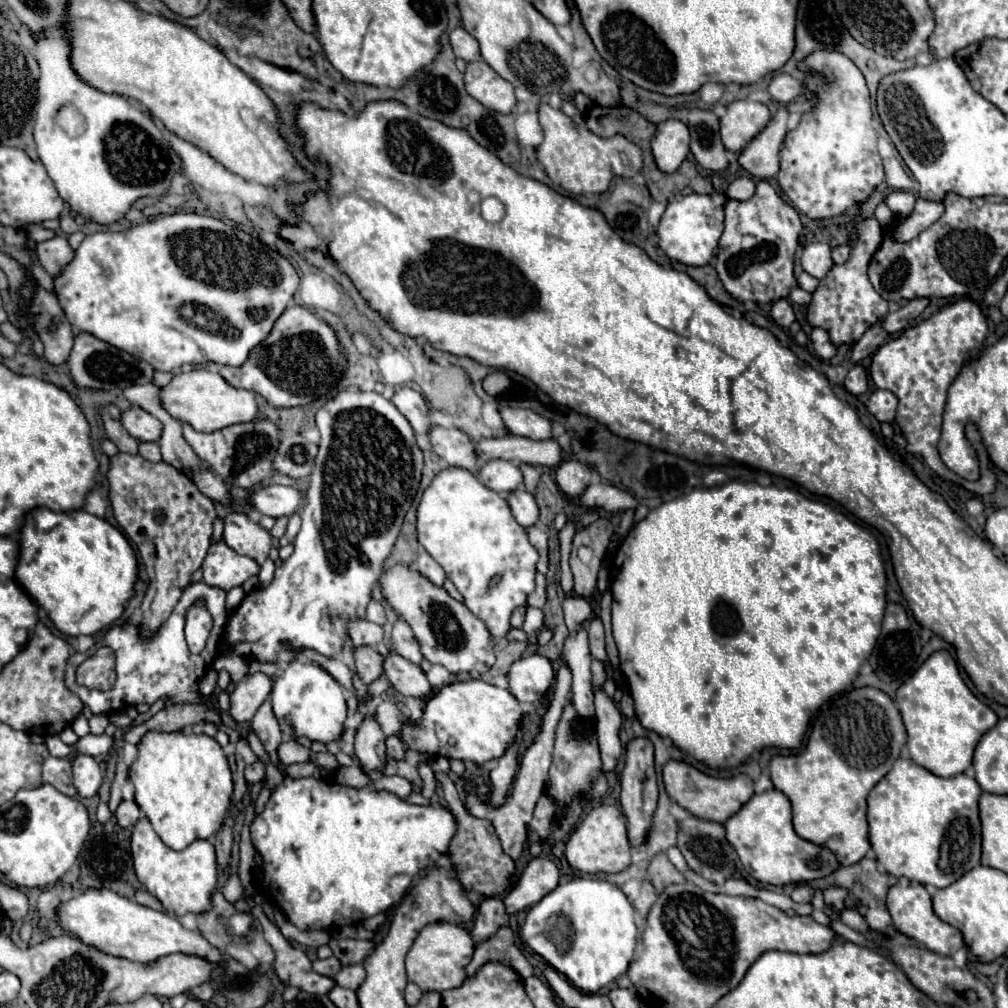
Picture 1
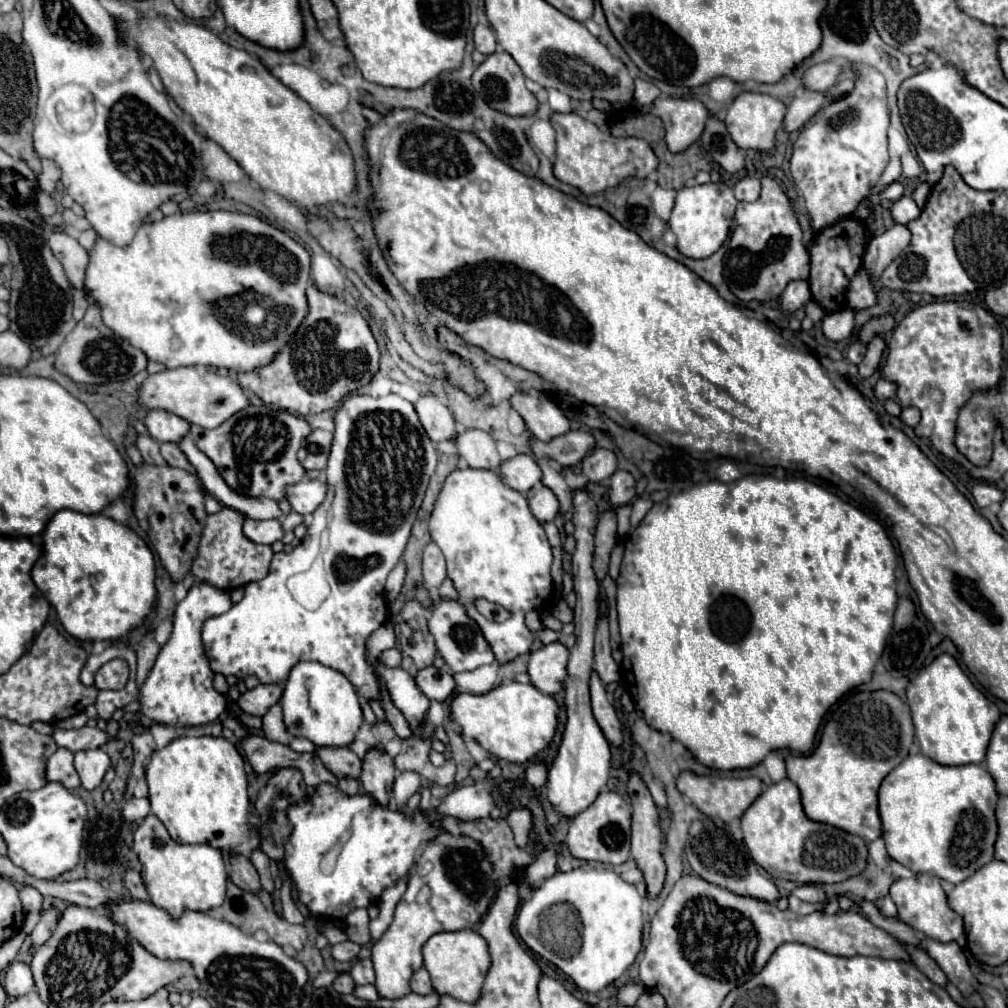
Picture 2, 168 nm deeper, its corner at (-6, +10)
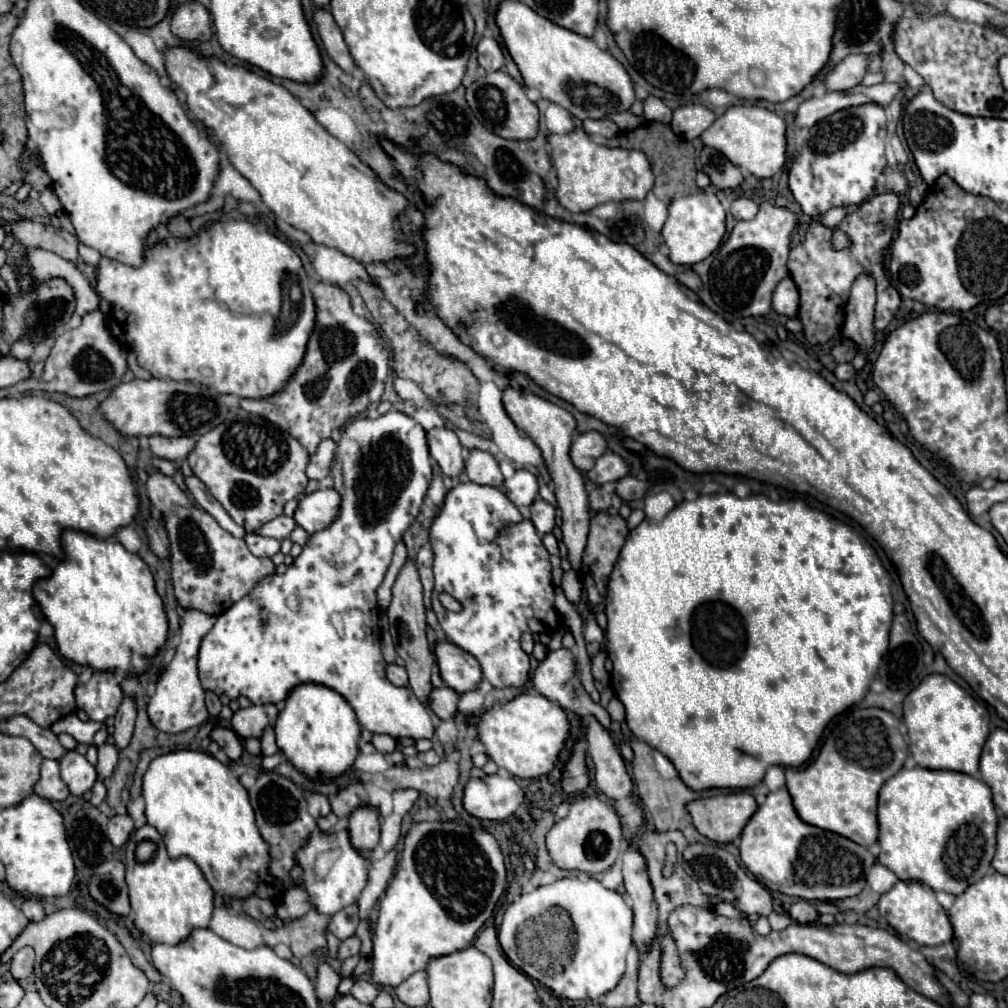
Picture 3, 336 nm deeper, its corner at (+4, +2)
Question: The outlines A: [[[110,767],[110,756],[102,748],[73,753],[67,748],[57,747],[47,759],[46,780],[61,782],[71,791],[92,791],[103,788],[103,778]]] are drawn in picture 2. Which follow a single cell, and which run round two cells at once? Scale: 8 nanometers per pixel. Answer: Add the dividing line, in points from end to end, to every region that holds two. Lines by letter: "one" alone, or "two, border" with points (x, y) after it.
A: two, border (74, 753), (73, 765), (79, 776), (81, 789)

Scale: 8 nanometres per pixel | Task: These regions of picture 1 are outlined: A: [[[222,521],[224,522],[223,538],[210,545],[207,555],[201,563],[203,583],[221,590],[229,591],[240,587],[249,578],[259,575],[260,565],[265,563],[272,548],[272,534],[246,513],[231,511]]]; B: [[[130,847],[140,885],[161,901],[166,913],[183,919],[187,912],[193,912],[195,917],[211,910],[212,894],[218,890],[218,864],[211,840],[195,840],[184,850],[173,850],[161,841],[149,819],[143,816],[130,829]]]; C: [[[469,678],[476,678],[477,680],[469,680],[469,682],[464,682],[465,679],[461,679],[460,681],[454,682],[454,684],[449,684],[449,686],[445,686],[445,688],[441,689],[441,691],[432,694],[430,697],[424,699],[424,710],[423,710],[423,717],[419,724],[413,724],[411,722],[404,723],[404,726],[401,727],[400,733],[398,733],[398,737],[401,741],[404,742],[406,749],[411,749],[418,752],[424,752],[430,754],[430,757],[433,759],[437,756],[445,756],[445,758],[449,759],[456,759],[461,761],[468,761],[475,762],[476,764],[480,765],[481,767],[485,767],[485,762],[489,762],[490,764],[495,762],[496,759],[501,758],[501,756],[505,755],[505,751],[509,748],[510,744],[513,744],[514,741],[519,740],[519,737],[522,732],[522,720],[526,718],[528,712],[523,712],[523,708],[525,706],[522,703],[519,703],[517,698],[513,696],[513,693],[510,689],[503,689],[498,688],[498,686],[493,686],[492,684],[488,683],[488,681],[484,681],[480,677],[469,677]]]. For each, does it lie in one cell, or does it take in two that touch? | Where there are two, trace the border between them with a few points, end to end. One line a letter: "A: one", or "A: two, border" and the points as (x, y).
A: two, border (222, 540), (238, 553), (251, 557), (259, 565)
B: one
C: one

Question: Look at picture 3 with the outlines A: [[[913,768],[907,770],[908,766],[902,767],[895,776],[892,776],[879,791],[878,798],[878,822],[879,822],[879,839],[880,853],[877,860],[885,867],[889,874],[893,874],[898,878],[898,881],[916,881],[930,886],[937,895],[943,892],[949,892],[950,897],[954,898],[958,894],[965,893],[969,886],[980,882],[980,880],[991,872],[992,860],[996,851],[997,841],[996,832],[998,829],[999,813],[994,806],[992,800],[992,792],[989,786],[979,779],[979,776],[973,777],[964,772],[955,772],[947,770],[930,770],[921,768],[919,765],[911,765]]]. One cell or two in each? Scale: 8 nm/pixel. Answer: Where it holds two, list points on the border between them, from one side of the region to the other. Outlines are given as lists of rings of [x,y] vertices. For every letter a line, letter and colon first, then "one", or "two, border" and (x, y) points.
A: one

